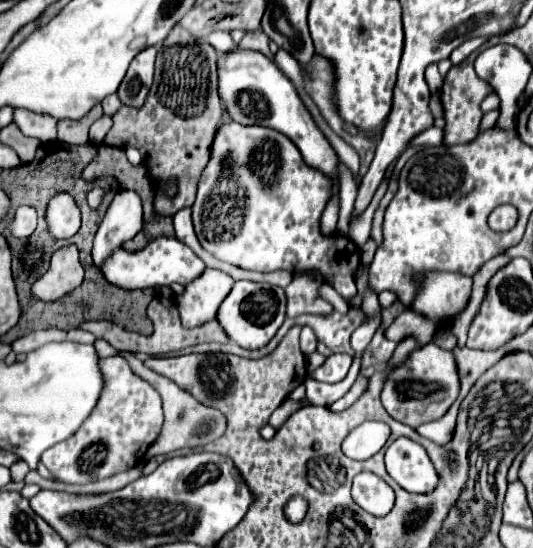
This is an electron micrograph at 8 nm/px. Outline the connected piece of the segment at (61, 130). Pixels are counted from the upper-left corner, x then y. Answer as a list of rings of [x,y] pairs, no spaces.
[[[101,104],[95,105],[88,115],[78,121],[60,121],[58,123],[58,141],[66,145],[84,145],[88,141],[88,129],[103,115]]]

